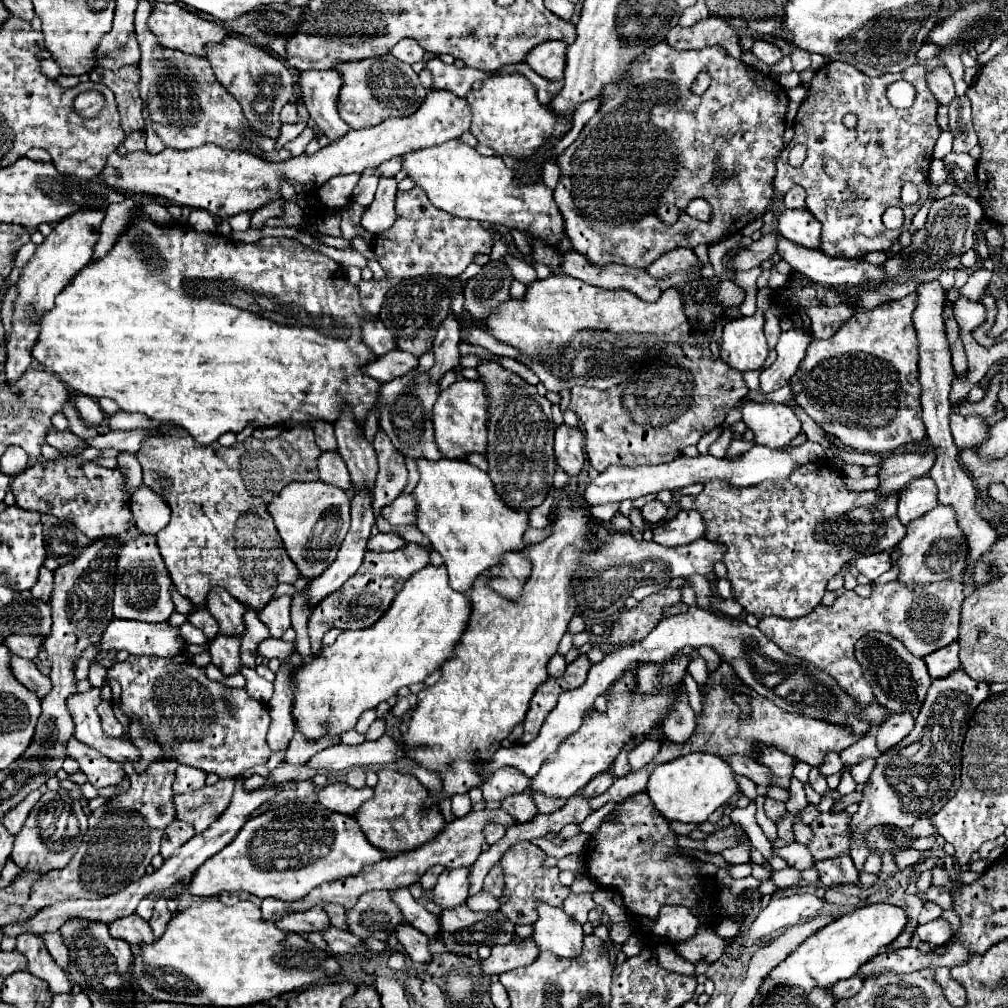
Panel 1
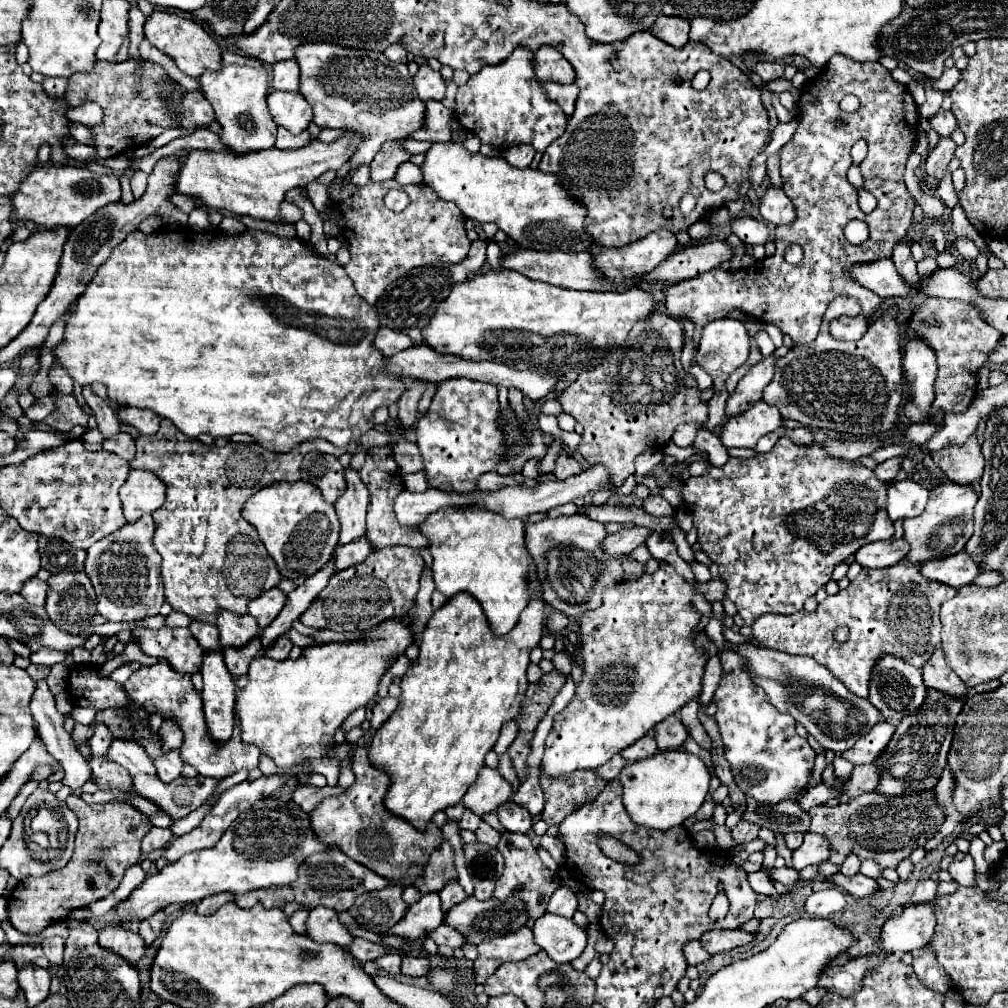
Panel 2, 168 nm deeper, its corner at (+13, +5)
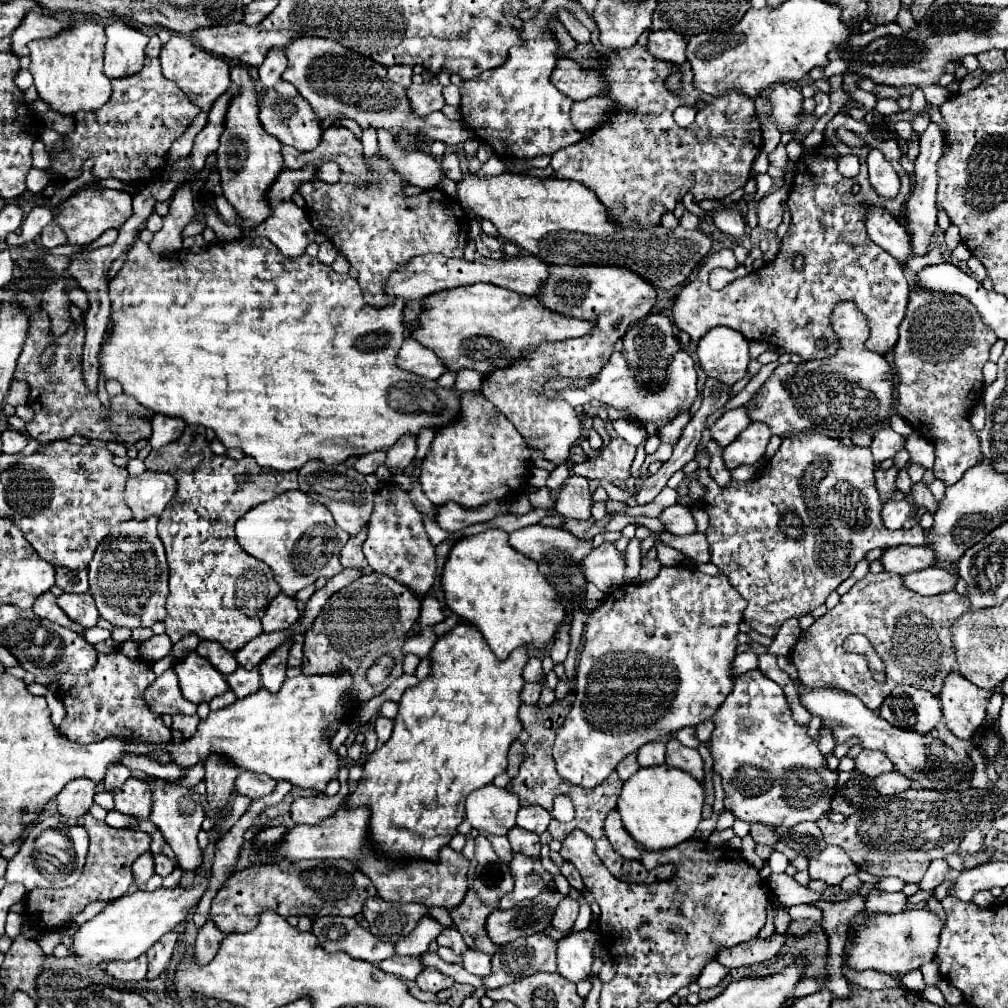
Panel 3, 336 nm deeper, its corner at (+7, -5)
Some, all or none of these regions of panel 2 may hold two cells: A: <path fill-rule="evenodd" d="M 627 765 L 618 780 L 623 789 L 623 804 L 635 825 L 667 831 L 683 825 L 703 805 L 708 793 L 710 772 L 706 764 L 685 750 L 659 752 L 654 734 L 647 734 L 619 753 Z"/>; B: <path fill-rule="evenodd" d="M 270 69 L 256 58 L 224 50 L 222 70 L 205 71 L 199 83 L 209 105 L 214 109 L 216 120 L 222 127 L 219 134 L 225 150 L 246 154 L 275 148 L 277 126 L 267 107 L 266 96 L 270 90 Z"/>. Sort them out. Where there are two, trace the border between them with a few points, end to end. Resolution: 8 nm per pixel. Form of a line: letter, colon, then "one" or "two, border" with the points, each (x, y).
A: two, border (658, 752), (646, 758), (627, 762)
B: one

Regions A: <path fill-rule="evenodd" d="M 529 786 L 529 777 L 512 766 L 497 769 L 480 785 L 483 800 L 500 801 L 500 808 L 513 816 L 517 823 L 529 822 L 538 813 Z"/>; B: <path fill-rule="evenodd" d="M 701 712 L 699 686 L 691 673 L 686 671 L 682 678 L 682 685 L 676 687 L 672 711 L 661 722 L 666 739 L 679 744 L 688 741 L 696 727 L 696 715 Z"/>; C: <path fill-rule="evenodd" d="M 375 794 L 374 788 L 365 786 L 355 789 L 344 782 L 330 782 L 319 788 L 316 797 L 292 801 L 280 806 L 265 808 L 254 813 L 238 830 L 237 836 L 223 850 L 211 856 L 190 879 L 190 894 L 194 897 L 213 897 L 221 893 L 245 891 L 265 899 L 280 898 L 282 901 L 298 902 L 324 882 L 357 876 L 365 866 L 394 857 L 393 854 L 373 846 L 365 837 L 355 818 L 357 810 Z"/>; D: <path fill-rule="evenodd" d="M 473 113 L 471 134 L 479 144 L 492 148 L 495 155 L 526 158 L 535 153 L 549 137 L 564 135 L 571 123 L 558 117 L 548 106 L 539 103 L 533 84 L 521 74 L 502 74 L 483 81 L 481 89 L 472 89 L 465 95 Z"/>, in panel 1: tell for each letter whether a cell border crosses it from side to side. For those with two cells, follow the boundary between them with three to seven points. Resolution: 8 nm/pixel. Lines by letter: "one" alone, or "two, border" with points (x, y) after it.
A: two, border (527, 790), (509, 794), (500, 801)
B: two, border (681, 685), (686, 692), (688, 704), (696, 714)
C: two, border (316, 797), (326, 808), (353, 816)
D: one

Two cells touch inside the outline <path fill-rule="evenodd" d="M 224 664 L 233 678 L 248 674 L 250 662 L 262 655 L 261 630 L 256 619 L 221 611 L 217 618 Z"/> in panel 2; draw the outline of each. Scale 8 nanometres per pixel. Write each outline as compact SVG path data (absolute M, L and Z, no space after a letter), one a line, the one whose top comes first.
M221 611L217 618L217 628L223 648L245 647L253 638L261 636L260 626L250 614L240 616L230 611Z
M261 636L253 638L245 647L227 647L223 648L222 652L224 664L233 678L237 679L241 675L248 674L253 658L262 655Z

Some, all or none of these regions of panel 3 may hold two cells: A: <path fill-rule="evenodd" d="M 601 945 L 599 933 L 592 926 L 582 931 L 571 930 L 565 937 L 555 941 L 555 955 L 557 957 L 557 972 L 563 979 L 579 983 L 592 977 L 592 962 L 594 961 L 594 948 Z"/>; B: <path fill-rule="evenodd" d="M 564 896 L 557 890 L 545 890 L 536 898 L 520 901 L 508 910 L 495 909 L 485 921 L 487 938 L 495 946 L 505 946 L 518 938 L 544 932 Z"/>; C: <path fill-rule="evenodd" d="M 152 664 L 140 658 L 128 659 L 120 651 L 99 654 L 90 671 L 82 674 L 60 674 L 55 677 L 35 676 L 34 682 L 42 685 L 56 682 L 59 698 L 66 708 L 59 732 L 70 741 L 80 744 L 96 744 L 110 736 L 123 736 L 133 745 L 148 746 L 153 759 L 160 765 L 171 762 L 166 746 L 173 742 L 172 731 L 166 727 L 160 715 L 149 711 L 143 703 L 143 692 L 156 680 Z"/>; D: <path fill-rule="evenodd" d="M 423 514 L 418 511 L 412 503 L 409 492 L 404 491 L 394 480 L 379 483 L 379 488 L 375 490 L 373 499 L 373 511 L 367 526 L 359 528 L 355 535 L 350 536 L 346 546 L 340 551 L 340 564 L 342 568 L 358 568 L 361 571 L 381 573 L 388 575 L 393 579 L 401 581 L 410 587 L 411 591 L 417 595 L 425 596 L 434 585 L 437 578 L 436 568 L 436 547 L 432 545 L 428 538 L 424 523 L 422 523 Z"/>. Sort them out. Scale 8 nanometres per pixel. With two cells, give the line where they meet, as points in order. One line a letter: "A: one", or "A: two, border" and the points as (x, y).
A: one
B: one
C: one
D: two, border (367, 526), (362, 551), (370, 570)

